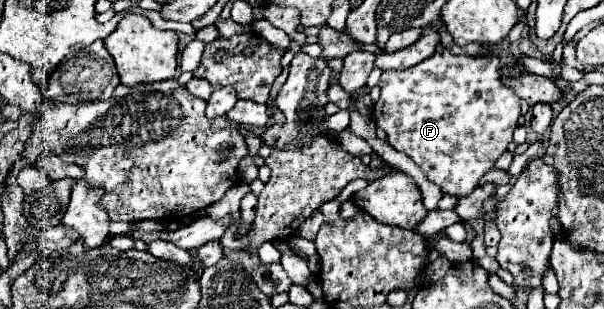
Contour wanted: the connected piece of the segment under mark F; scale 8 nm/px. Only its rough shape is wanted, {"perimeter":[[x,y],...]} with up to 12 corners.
{"perimeter":[[496,54],[386,70],[376,126],[444,194],[494,168],[520,98]]}

